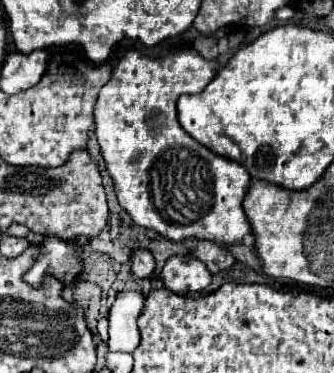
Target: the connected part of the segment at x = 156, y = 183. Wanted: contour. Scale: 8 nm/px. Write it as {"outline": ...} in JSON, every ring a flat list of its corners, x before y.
{"outline":[[183,49,161,59,149,59,137,51,127,51,115,65,109,83,101,89,95,103,95,137,107,171,113,177,119,205,131,215,135,225,157,231,175,243,185,239,205,239,219,245,231,245,251,233,241,207,251,181,247,169,197,143,177,121,175,103,179,95,201,93,213,77,215,61,203,59,195,49]]}

